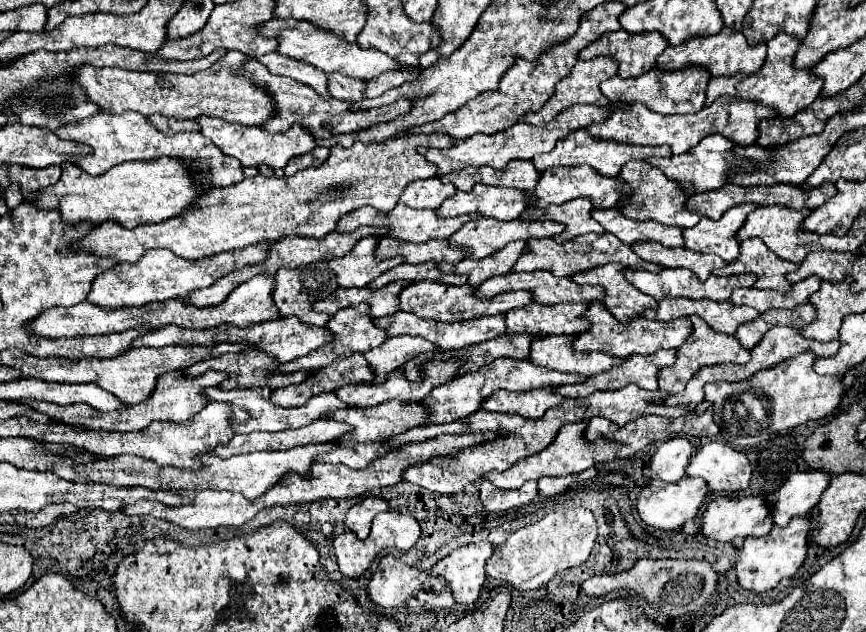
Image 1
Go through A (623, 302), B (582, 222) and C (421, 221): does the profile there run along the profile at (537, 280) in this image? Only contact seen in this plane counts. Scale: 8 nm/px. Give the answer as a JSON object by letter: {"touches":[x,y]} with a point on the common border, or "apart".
{"A":{"touches":[590,284]},"B":"apart","C":"apart"}

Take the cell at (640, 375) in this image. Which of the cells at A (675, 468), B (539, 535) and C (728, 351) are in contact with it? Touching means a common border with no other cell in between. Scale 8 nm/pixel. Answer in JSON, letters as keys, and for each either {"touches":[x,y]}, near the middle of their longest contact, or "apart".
{"A":"apart","B":"apart","C":{"touches":[666,368]}}

